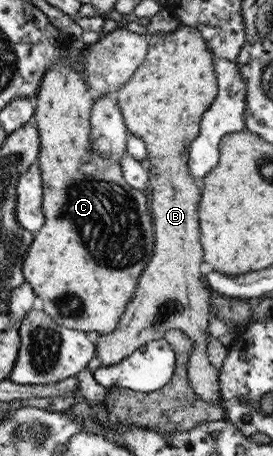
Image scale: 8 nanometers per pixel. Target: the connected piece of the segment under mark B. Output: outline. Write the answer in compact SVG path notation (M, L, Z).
M180 24L176 31L153 33L148 36L149 49L144 61L134 75L128 78L126 84L120 86L115 93L118 108L124 116L124 121L130 134L136 135L144 141L150 159L148 175L148 189L152 193L150 210L153 213L154 233L156 233L156 247L154 255L140 275L138 287L134 297L127 304L124 314L114 331L99 334L95 342L96 356L104 367L120 363L132 352L146 343L162 339L168 329L181 329L192 338L192 360L188 363L189 383L194 392L208 402L222 405L222 392L219 389L219 372L208 360L207 346L210 338L208 323L211 318L211 299L213 291L202 277L202 245L200 245L200 229L198 229L198 201L200 201L200 187L188 170L188 152L190 143L200 133L200 117L210 107L218 93L216 70L212 62L212 53L207 48L207 42L196 28Z

